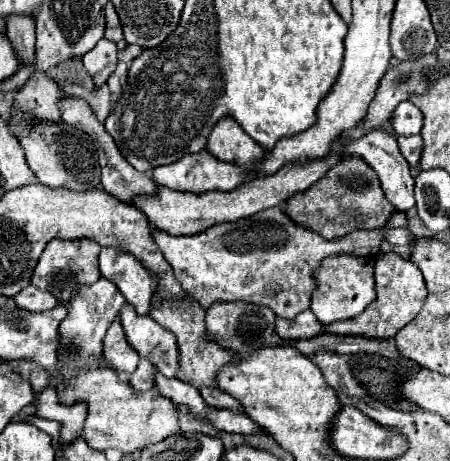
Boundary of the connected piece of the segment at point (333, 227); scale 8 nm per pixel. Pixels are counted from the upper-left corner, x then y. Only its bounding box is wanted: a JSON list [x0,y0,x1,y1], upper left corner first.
[286,156,396,240]

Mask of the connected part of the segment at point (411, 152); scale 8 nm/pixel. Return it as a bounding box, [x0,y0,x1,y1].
[396,134,424,168]

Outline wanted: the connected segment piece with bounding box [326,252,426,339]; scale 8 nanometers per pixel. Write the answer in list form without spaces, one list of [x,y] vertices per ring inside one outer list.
[[[394,252],[378,254],[374,258],[374,280],[376,280],[376,300],[368,304],[368,308],[360,316],[326,326],[326,332],[339,336],[350,334],[368,338],[394,338],[406,324],[410,324],[420,314],[426,300],[426,284],[416,264]]]

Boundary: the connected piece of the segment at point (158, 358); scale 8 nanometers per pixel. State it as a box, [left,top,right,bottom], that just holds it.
[120,304,178,378]

